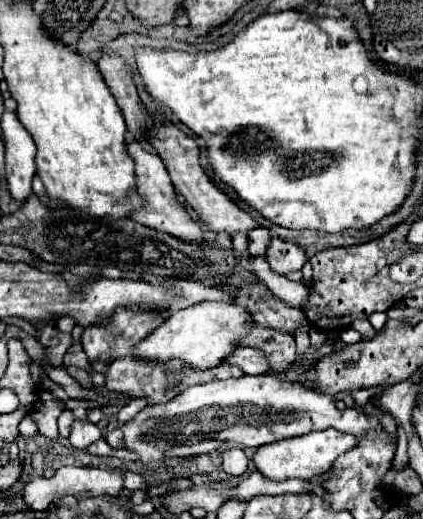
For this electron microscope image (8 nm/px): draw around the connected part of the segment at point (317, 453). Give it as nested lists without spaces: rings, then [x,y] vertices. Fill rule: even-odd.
[[[333,427],[323,429],[323,431],[311,431],[307,435],[301,437],[291,437],[291,439],[281,439],[269,445],[263,445],[257,449],[253,461],[257,465],[257,469],[273,481],[285,481],[285,479],[311,479],[315,475],[321,475],[323,471],[331,469],[335,459],[347,451],[351,451],[353,447],[357,447],[359,441],[355,435],[349,433],[341,433]]]

